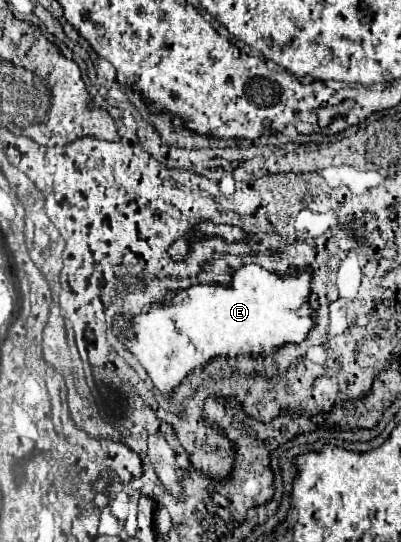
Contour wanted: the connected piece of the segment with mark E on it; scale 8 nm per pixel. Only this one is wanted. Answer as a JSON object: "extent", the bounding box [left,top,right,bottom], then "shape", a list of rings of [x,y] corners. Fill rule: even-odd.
{"extent":[114,264,314,398],"shape":[[[246,264],[246,266],[240,266],[236,270],[232,270],[232,280],[228,284],[192,284],[188,288],[182,288],[182,290],[168,290],[166,298],[160,302],[160,304],[152,304],[148,312],[144,314],[136,314],[136,316],[130,316],[130,314],[116,314],[114,316],[114,334],[120,338],[120,342],[124,344],[126,350],[130,350],[138,362],[144,366],[144,370],[148,372],[152,384],[156,390],[162,392],[164,398],[172,398],[172,392],[174,388],[180,386],[180,382],[192,372],[192,370],[198,370],[198,368],[204,368],[212,358],[216,356],[222,356],[222,358],[238,358],[238,356],[248,356],[248,358],[260,358],[264,354],[276,354],[284,344],[300,344],[306,340],[308,332],[314,328],[314,312],[310,308],[308,316],[298,316],[298,308],[302,306],[308,306],[308,296],[310,296],[310,286],[312,286],[312,270],[306,268],[302,272],[298,272],[296,276],[278,276],[276,272],[270,272],[266,268],[262,268],[260,264]]]}

